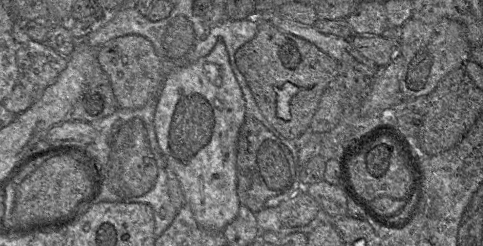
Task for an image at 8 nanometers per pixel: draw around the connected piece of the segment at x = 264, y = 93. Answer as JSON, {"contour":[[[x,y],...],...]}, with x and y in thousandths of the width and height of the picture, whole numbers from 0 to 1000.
{"contour":[[[536,85],[528,150],[487,220],[528,415],[559,512],[588,565],[611,569],[640,533],[663,402],[700,305],[700,256],[646,175]]]}

